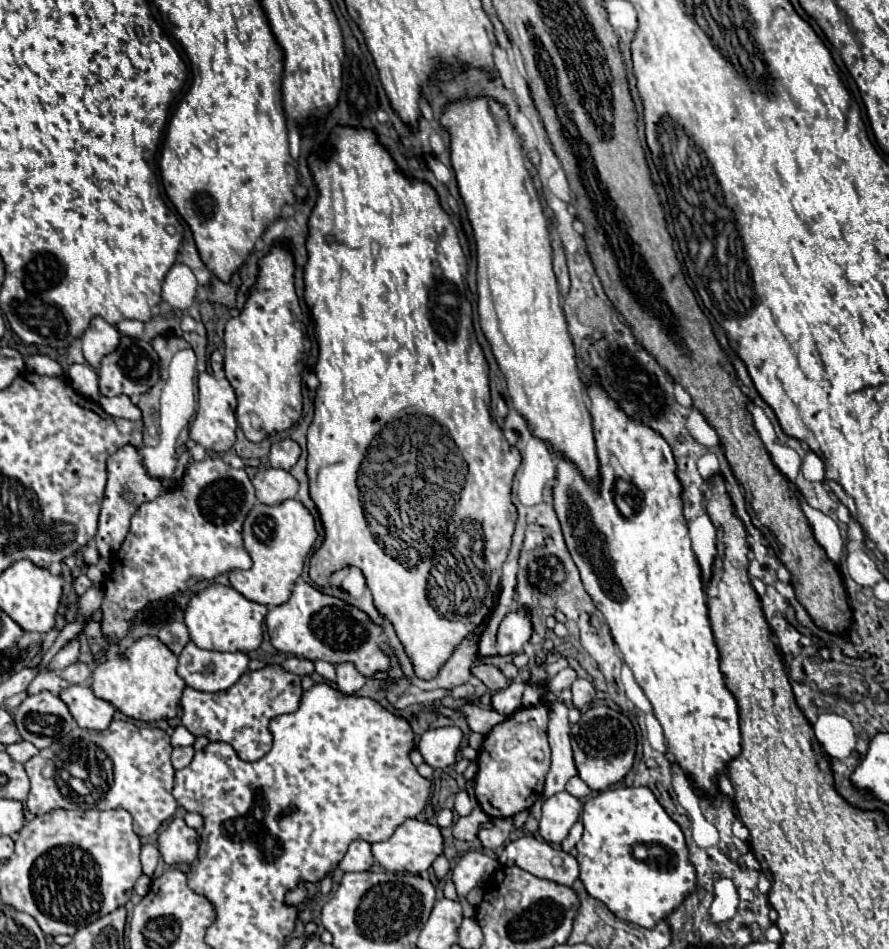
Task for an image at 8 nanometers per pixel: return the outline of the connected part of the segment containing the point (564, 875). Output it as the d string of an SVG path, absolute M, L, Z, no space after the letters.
M521 836L521 838L513 840L509 846L505 846L503 852L501 852L501 856L499 856L499 862L503 866L519 866L519 868L531 872L537 878L553 880L553 882L565 884L565 886L571 886L579 878L579 864L577 864L577 860L569 852L555 850L547 842L539 842L533 836Z

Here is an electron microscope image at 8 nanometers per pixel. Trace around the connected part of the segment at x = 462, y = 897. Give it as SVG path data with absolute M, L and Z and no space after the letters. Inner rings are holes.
M477 850L467 852L457 862L457 866L453 868L453 876L451 878L455 882L457 896L459 896L460 904L463 905L463 915L465 918L474 917L476 910L474 906L468 903L466 899L467 892L473 890L475 886L483 884L483 882L489 882L495 876L497 868L499 868L497 860L493 860L485 852L477 852Z

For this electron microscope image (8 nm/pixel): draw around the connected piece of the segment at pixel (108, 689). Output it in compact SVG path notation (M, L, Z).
M143 636L133 642L125 652L119 652L105 662L99 662L91 674L91 688L97 698L111 702L125 716L155 722L159 718L175 718L185 680L177 676L177 656L153 636Z

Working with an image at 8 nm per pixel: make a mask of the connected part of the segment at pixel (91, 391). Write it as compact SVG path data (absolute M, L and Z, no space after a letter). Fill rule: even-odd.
M71 364L67 368L67 380L81 396L89 400L99 400L101 392L97 386L97 372L89 364Z

